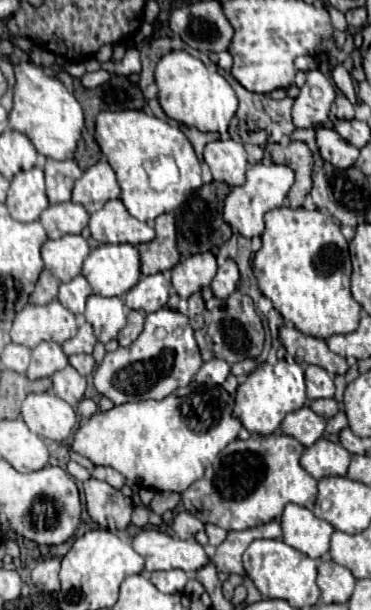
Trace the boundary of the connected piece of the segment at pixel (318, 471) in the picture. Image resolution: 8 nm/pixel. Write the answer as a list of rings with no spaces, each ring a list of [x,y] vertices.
[[[319,439],[301,455],[301,467],[315,479],[345,475],[349,463],[351,463],[351,453],[347,453],[347,449],[329,439]]]

